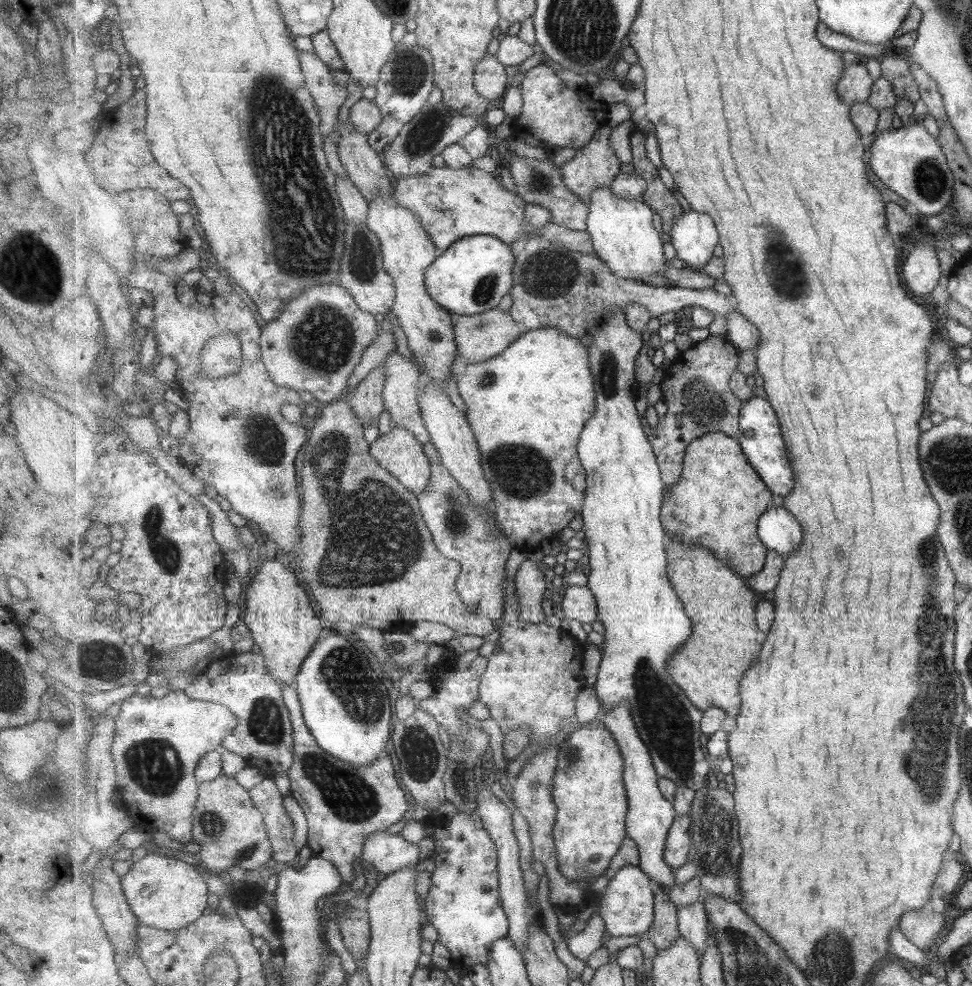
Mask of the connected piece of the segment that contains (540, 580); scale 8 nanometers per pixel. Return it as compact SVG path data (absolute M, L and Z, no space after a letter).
M527 558L520 564L515 583L521 616L532 623L547 622L541 602L550 582L539 565Z

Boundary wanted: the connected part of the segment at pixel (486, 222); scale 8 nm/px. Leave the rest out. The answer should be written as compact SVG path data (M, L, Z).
M449 166L433 167L426 173L396 180L393 198L399 206L405 206L418 215L440 253L444 253L462 238L480 234L500 238L512 246L521 241L524 232L530 229L526 220L528 202L517 193L505 190L496 174L477 166L463 170L455 170Z

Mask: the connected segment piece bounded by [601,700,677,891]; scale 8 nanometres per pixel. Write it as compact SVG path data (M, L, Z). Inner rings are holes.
M624 700L619 706L603 712L601 717L606 727L615 735L625 759L624 781L628 790L630 809L626 822L626 831L639 847L640 866L656 884L664 886L668 891L675 889L675 869L667 864L665 859L666 844L671 827L676 821L674 804L667 800L659 786L659 773L655 768L646 742L639 734L630 706Z

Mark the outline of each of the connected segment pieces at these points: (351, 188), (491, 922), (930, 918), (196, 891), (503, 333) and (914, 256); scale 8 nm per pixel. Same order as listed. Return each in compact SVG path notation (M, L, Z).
M339 178L338 194L346 214L347 224L366 224L370 204L350 178Z
M460 810L457 811L457 815L446 820L443 826L434 831L432 837L435 842L432 855L435 869L431 876L430 893L426 899L430 921L437 930L439 941L450 951L453 966L467 970L477 964L488 966L492 944L507 938L510 934L510 918L507 916L500 895L498 846L477 812L465 814Z
M918 908L902 914L897 929L913 946L925 950L937 940L945 919L943 914L935 913L931 908Z
M163 851L149 853L132 864L128 873L122 877L122 885L128 903L141 924L164 931L181 930L197 922L203 916L211 895L206 878L192 861Z
M494 308L471 316L460 315L454 325L458 343L458 352L467 364L485 362L505 352L524 333L524 328L512 317L509 311Z
M928 246L914 247L904 255L900 269L903 273L903 282L907 290L915 296L927 296L939 282L939 264L935 258L935 251Z

